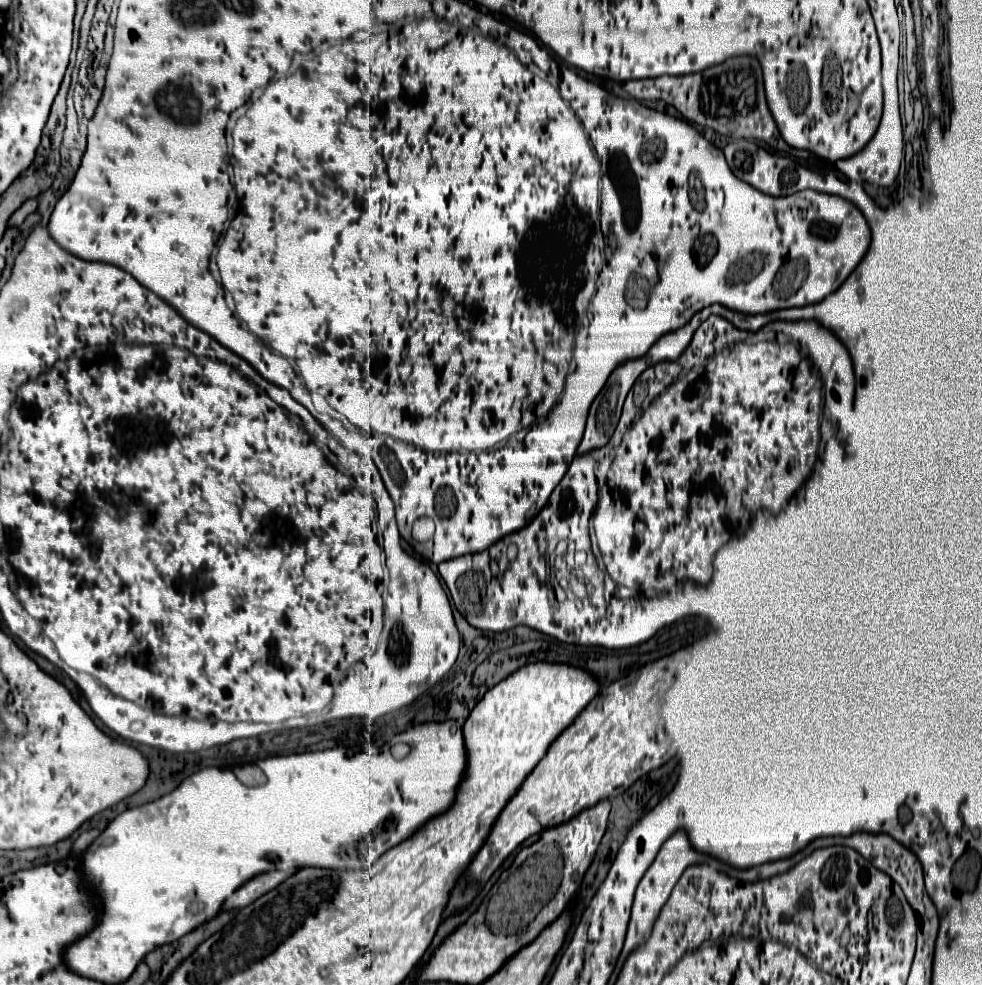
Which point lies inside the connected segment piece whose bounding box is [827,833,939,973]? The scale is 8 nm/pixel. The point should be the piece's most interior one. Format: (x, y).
(901, 864)

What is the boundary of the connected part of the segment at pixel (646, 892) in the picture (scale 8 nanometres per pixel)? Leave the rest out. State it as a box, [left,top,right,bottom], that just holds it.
[623,829,715,955]

